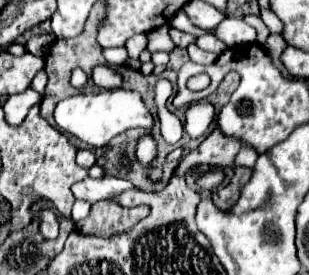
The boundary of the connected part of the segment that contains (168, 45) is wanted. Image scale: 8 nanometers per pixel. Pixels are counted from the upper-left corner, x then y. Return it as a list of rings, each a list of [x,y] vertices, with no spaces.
[[[162,26],[162,28],[156,28],[156,30],[152,30],[152,32],[146,34],[146,38],[148,38],[148,50],[150,52],[156,52],[156,50],[170,52],[174,48],[174,42],[168,36],[168,28],[170,26]]]

